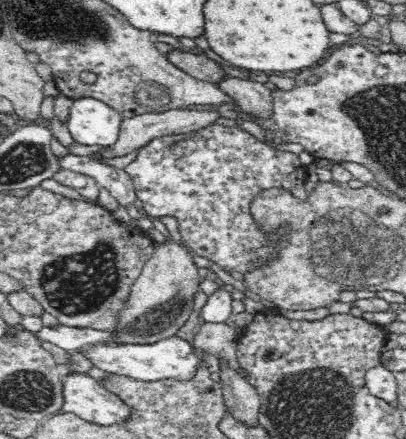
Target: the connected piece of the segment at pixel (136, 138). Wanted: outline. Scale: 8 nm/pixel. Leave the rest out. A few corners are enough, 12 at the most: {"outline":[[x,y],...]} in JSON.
{"outline":[[217,109],[168,110],[121,120],[117,141],[100,152],[114,158],[151,140],[211,125]]}

